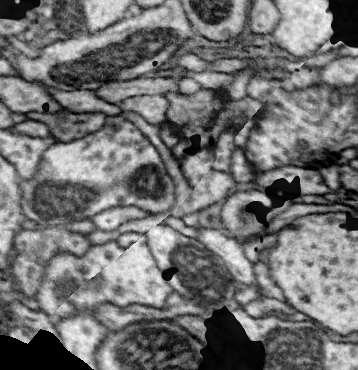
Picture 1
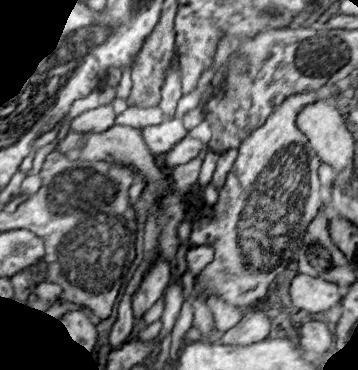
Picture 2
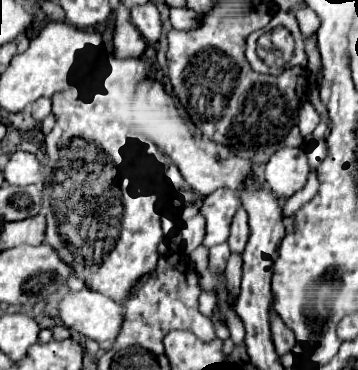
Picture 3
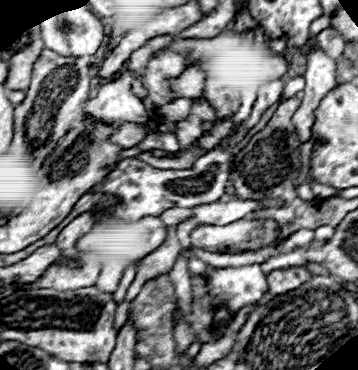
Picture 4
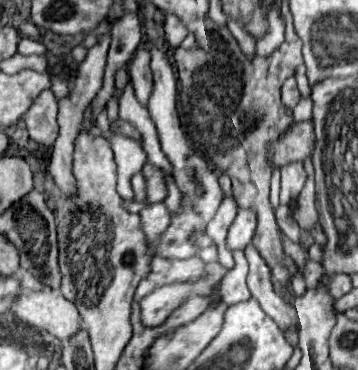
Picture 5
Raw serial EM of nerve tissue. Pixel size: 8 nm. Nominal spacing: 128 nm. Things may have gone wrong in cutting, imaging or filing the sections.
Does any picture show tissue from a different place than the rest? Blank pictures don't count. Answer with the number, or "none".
none

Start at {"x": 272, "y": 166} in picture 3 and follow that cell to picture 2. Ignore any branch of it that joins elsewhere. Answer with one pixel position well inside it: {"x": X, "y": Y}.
{"x": 96, "y": 119}

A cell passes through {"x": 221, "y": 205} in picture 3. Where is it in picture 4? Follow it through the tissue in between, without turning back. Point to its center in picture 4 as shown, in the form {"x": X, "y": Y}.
{"x": 250, "y": 236}

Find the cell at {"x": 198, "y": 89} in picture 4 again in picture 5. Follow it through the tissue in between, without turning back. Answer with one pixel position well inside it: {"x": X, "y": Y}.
{"x": 127, "y": 34}

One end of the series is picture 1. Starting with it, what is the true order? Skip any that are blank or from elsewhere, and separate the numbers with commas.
1, 4, 5, 2, 3

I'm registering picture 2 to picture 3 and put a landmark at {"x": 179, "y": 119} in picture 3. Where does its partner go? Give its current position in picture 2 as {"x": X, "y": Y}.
{"x": 140, "y": 243}

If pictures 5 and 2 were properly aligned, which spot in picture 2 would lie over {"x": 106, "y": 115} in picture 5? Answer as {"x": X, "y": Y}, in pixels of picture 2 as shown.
{"x": 189, "y": 305}

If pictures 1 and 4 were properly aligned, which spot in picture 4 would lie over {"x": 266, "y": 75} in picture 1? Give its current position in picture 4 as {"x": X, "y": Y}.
{"x": 143, "y": 33}

